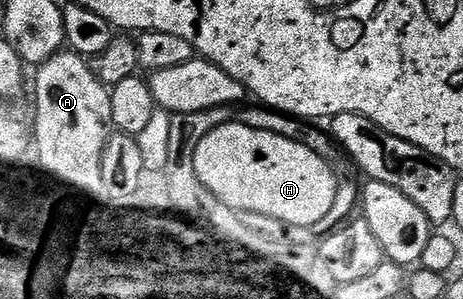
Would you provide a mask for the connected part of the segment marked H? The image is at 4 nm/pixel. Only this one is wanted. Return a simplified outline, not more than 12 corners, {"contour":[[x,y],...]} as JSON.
{"contour":[[247,122],[217,126],[196,178],[237,214],[314,229],[336,169]]}

